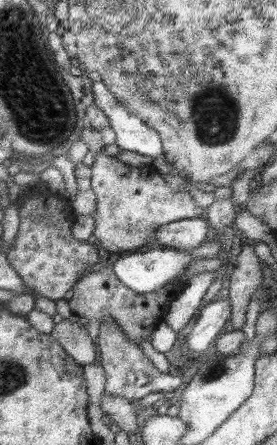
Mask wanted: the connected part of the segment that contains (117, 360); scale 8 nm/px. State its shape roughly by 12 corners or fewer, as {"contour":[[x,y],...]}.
{"contour":[[110,318],[100,322],[97,363],[104,393],[136,402],[172,392],[160,373]]}

